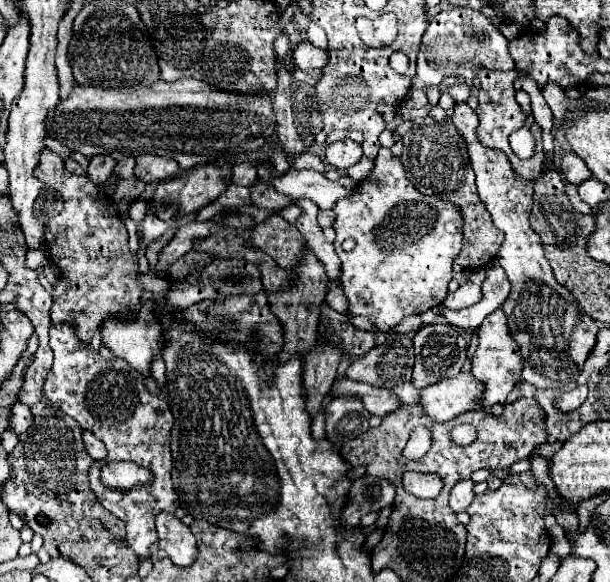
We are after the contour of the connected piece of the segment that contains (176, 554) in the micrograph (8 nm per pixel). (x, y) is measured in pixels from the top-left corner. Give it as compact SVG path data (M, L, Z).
M159 514L157 516L157 534L159 546L167 552L175 566L191 566L197 558L195 538L179 518L173 514Z

